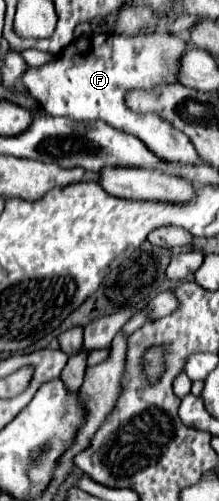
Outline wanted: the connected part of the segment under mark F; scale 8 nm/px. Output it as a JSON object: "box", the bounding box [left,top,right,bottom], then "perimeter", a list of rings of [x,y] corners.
{"box":[21,31,203,163],"perimeter":[[[157,31],[151,35],[139,35],[139,37],[123,37],[123,35],[107,35],[107,33],[93,33],[89,37],[75,39],[69,47],[63,49],[63,55],[55,55],[49,63],[41,67],[27,67],[21,75],[23,87],[39,101],[43,111],[47,111],[53,117],[69,117],[79,121],[91,121],[91,119],[103,119],[105,123],[137,135],[153,153],[157,153],[161,159],[171,163],[203,163],[197,157],[197,151],[189,137],[181,131],[177,131],[173,125],[169,125],[165,119],[161,119],[157,113],[135,113],[125,105],[125,95],[133,89],[153,89],[157,85],[169,85],[177,83],[179,63],[185,51],[189,49],[189,43],[173,33]]]}

